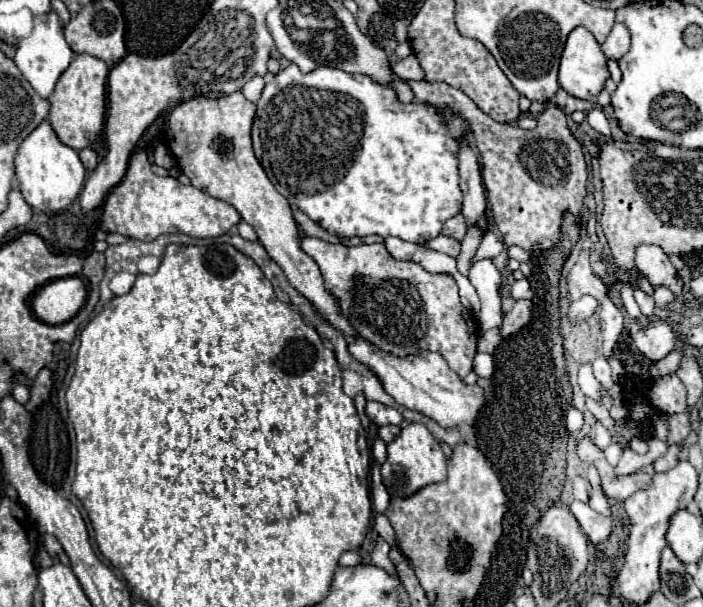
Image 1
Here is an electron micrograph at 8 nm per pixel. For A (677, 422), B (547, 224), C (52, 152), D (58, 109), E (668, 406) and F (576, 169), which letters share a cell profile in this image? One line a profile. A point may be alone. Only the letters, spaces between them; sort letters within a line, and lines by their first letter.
A
B F
C
D
E

